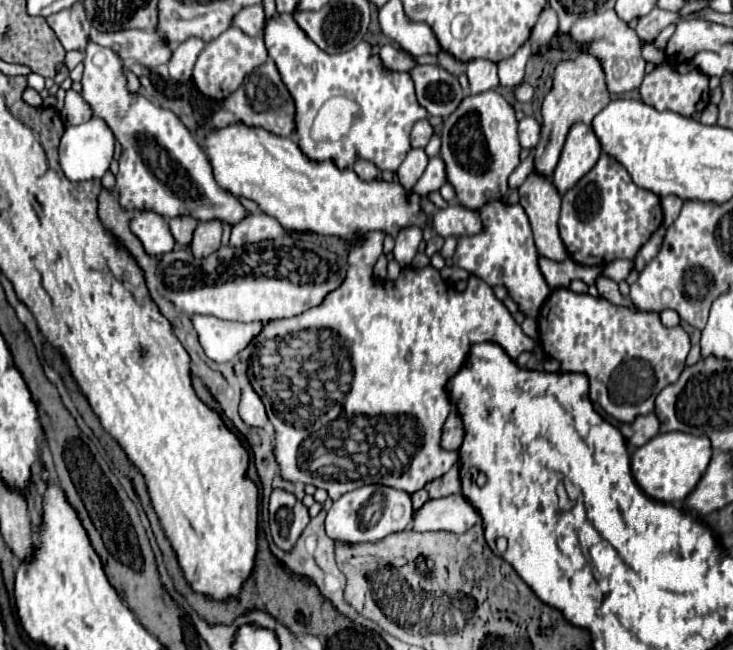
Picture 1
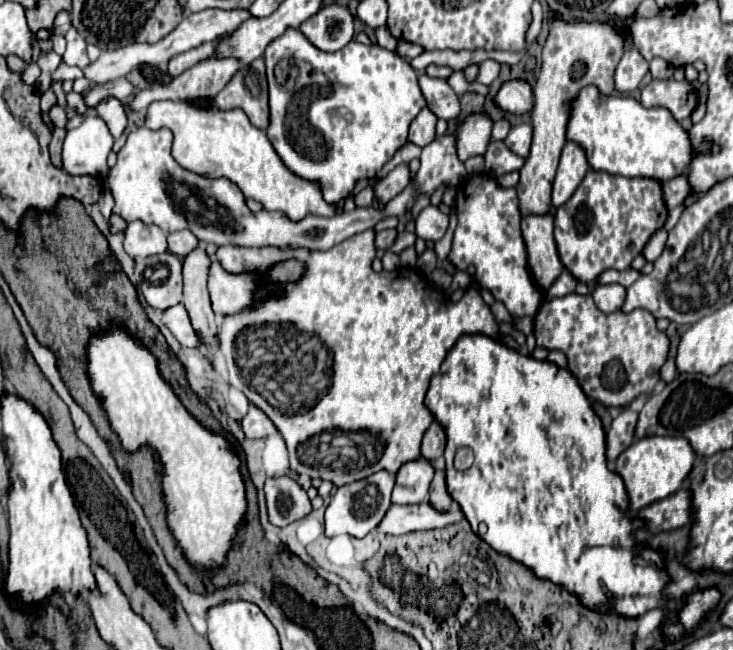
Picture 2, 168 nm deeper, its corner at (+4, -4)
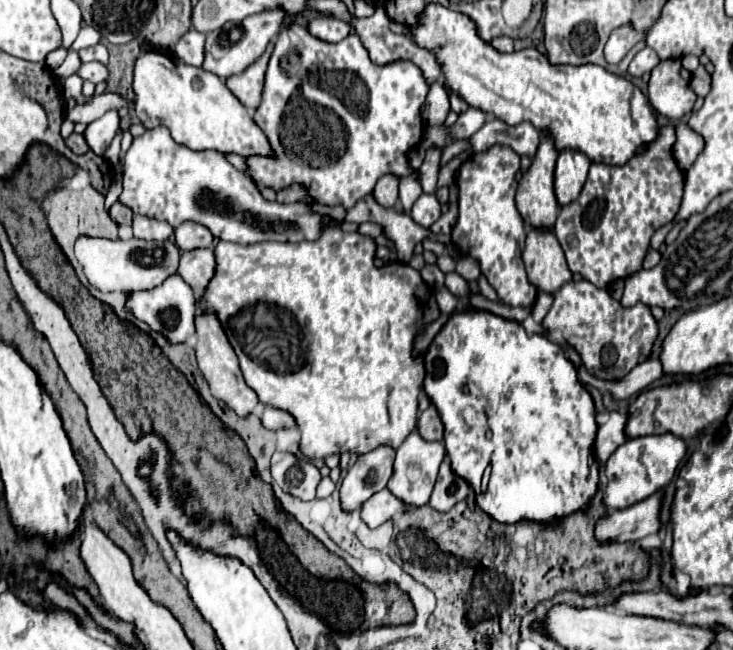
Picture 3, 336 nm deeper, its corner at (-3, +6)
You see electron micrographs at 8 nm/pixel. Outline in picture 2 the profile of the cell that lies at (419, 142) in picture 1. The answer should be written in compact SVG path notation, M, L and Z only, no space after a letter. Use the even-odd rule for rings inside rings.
M423 108L423 112L419 112L419 116L411 122L409 142L421 148L431 144L435 140L435 122L437 122L437 116L429 108Z

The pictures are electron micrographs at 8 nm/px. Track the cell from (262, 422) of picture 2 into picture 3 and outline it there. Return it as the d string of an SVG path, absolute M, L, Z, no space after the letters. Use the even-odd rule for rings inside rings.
M266 406L264 416L262 416L262 424L268 430L280 430L280 428L296 428L296 420L292 418L292 414L288 414L286 410L278 410L272 406Z

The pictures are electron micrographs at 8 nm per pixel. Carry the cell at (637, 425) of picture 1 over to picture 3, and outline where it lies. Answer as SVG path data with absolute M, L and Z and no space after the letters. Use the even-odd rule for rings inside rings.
M610 412L610 420L602 426L598 426L596 442L594 442L594 452L596 452L596 462L604 466L608 456L622 444L626 442L622 426L626 424L626 414L622 412Z

